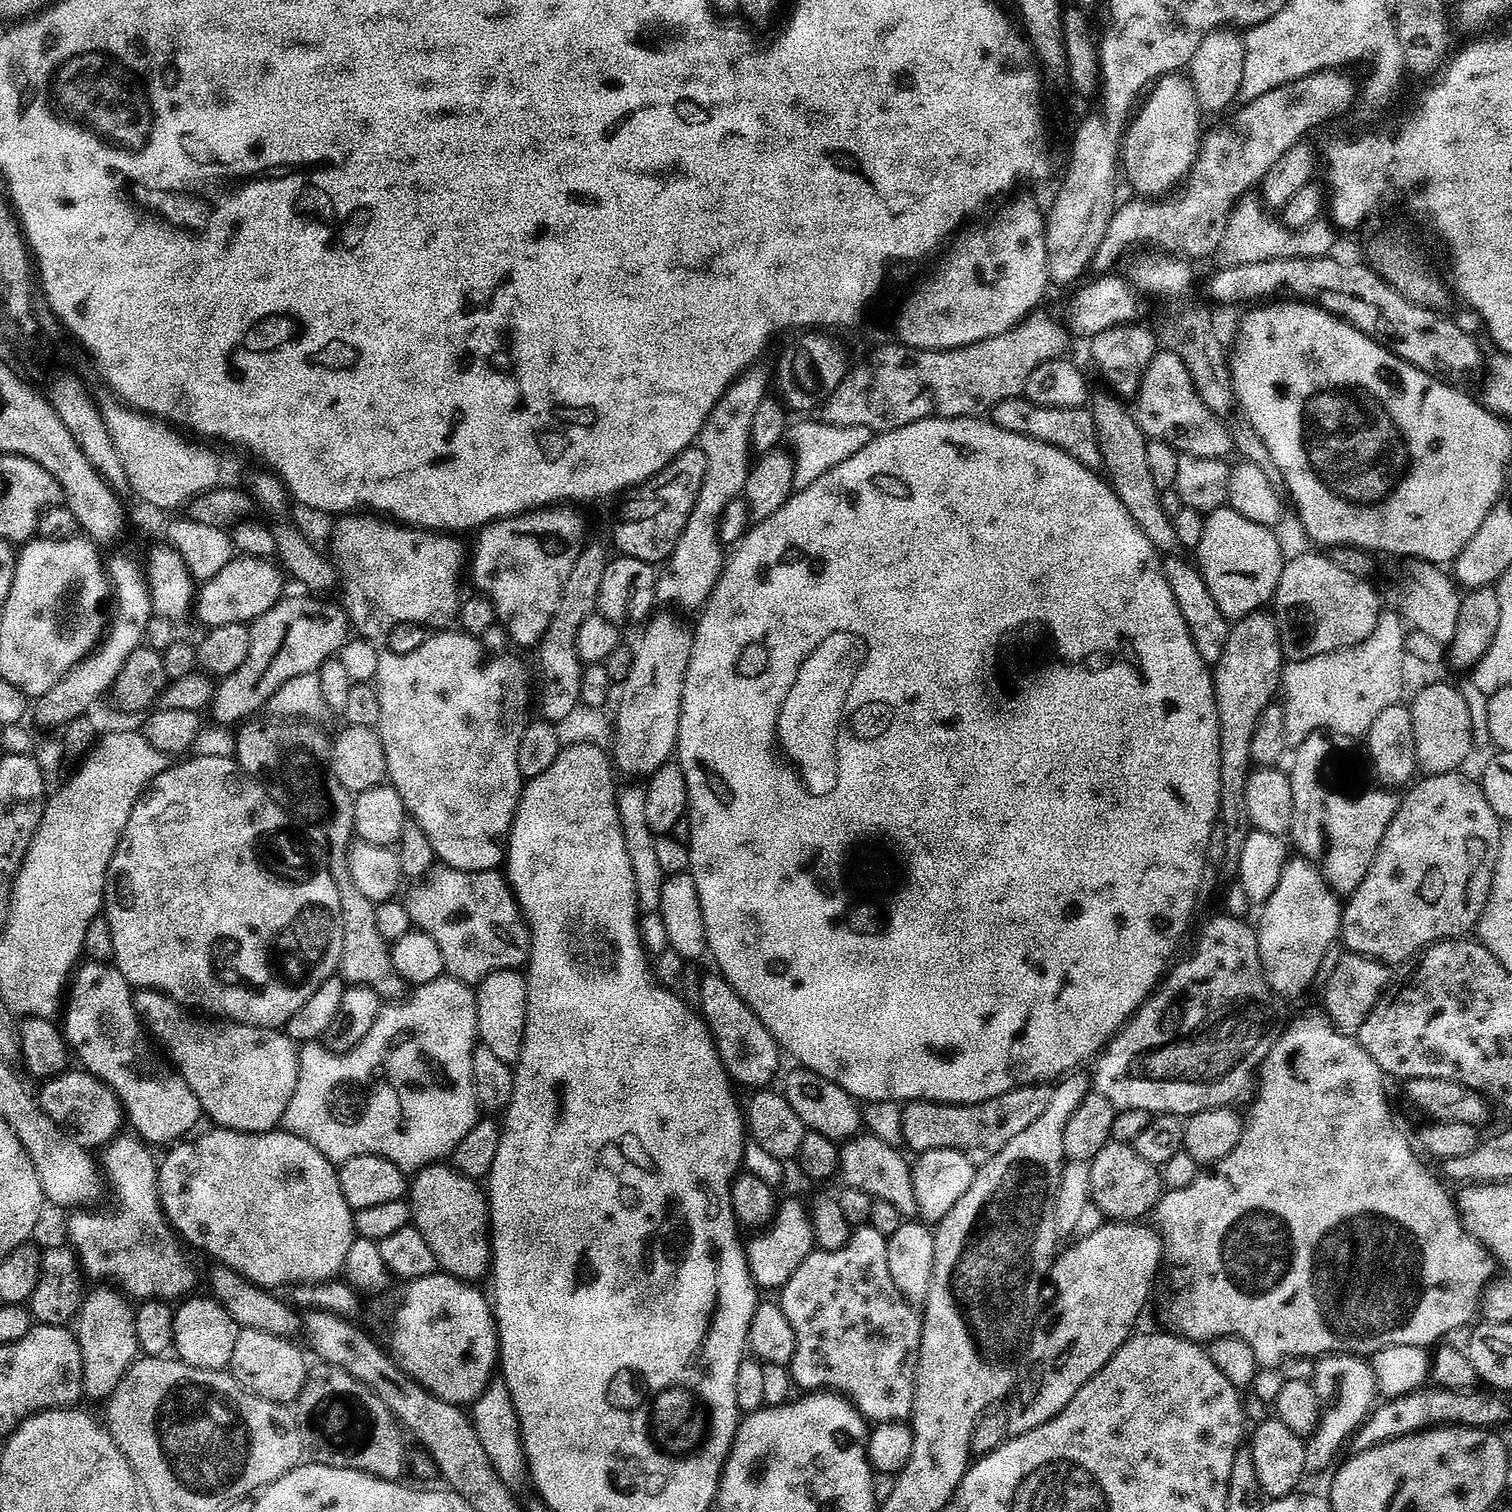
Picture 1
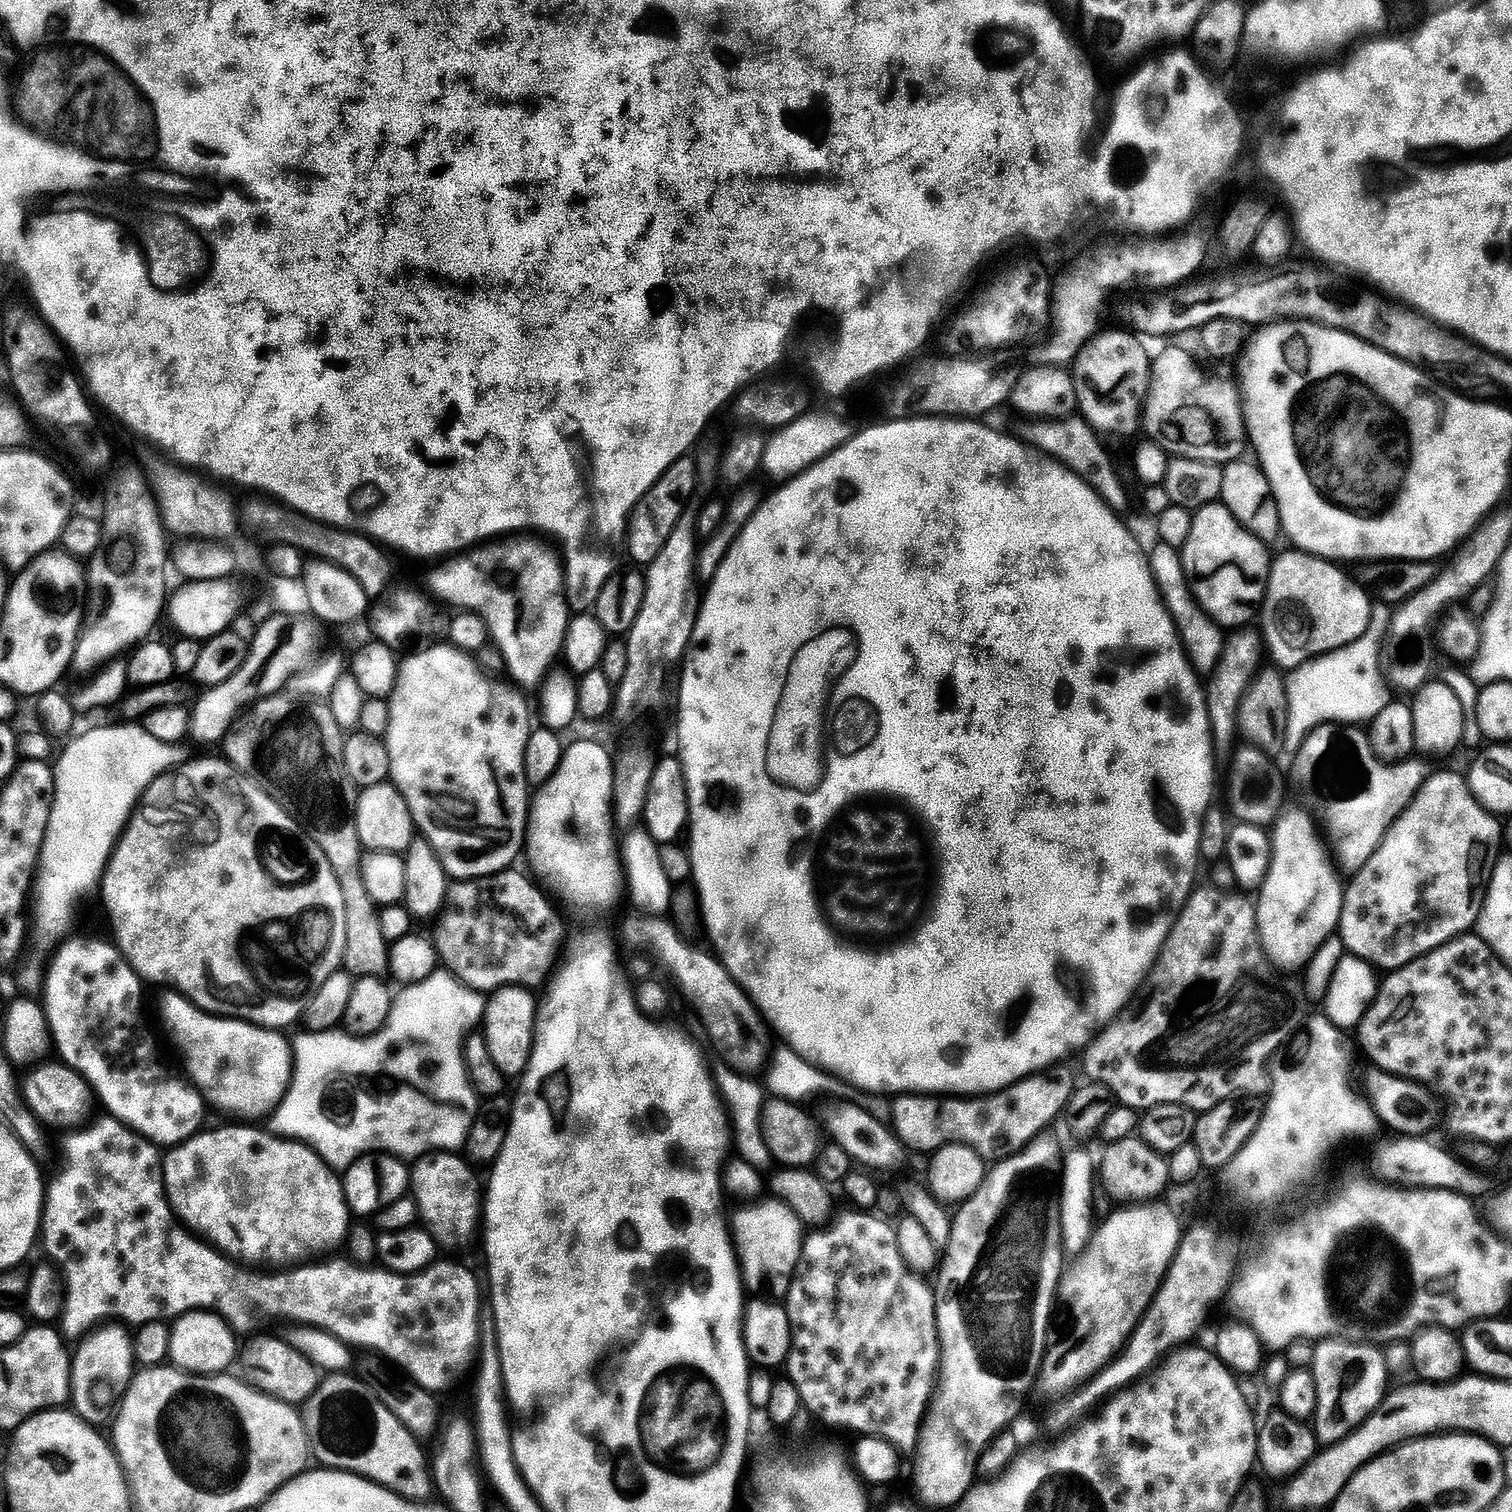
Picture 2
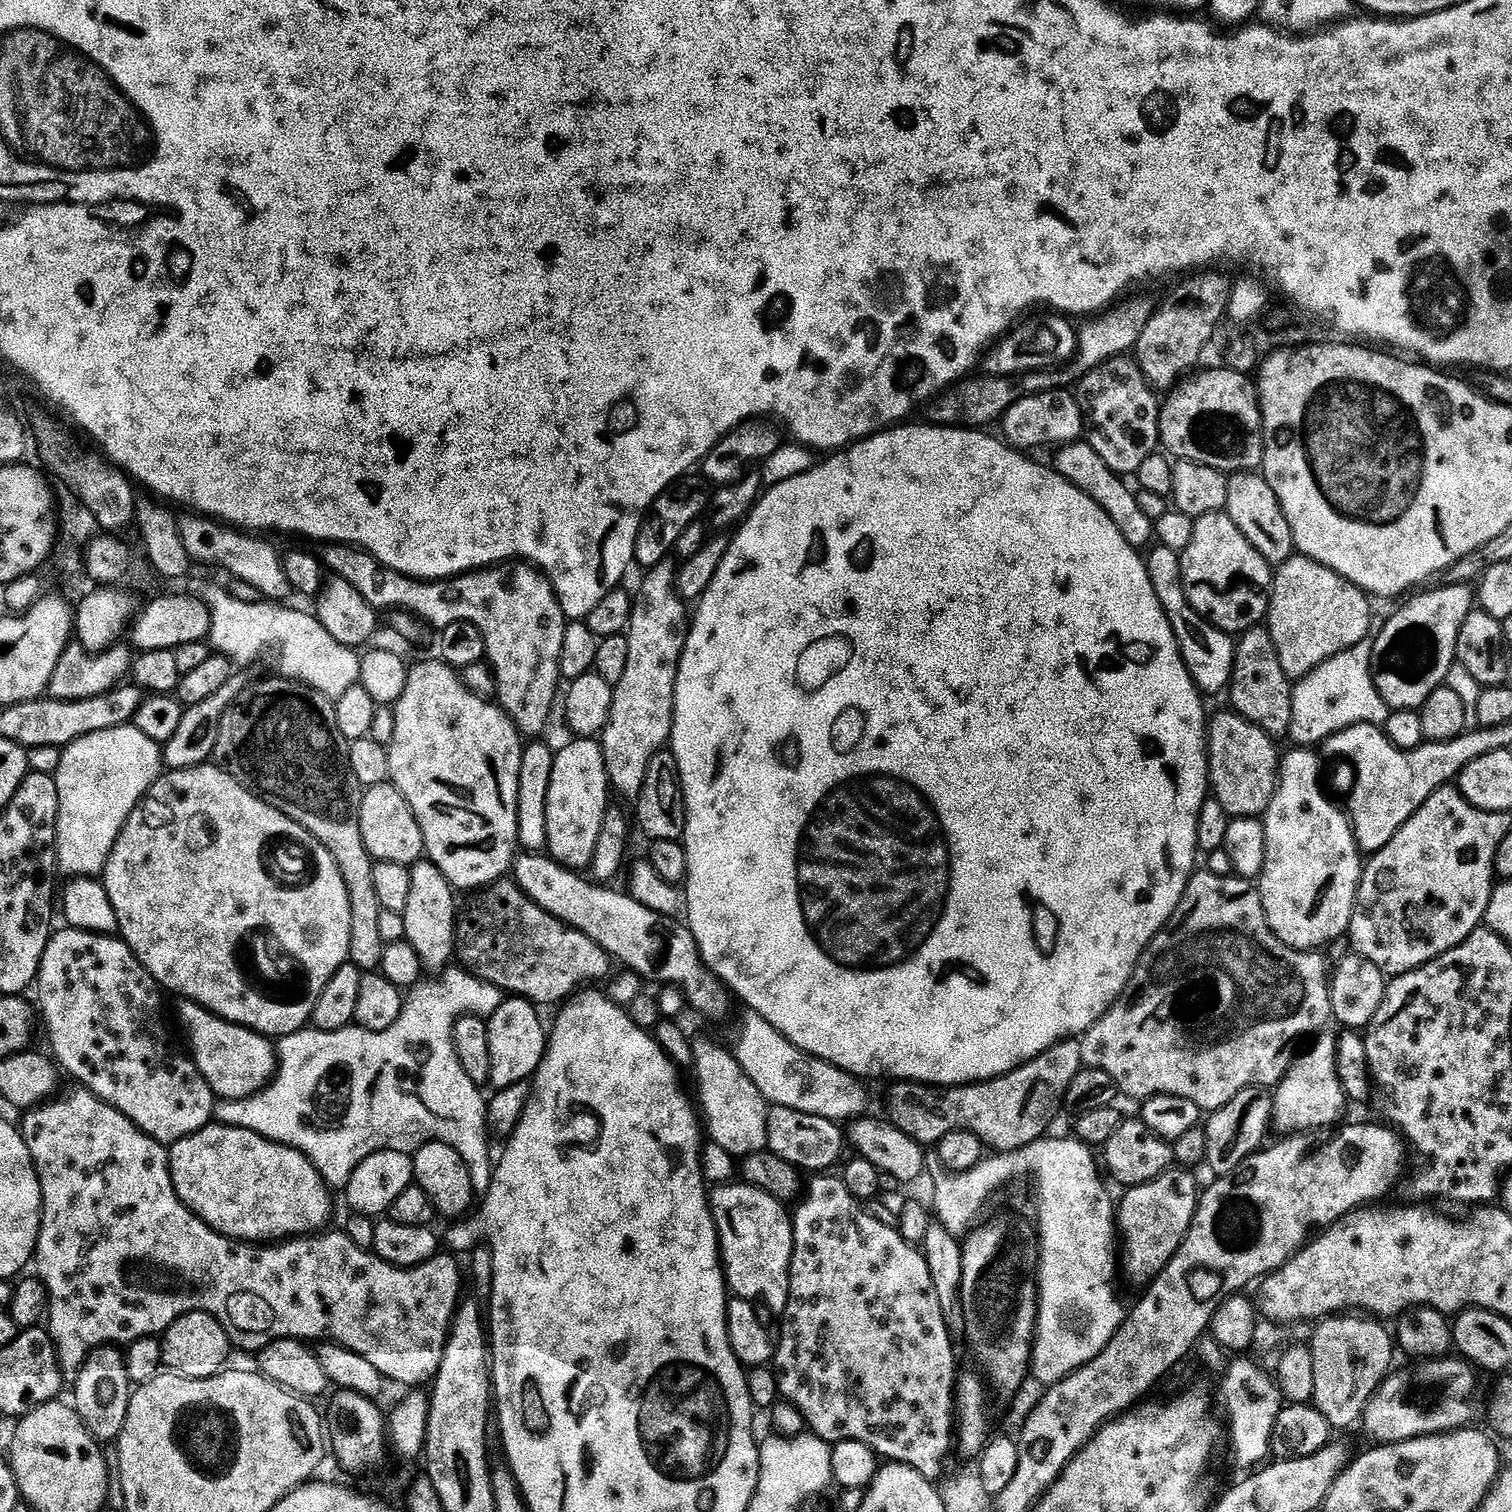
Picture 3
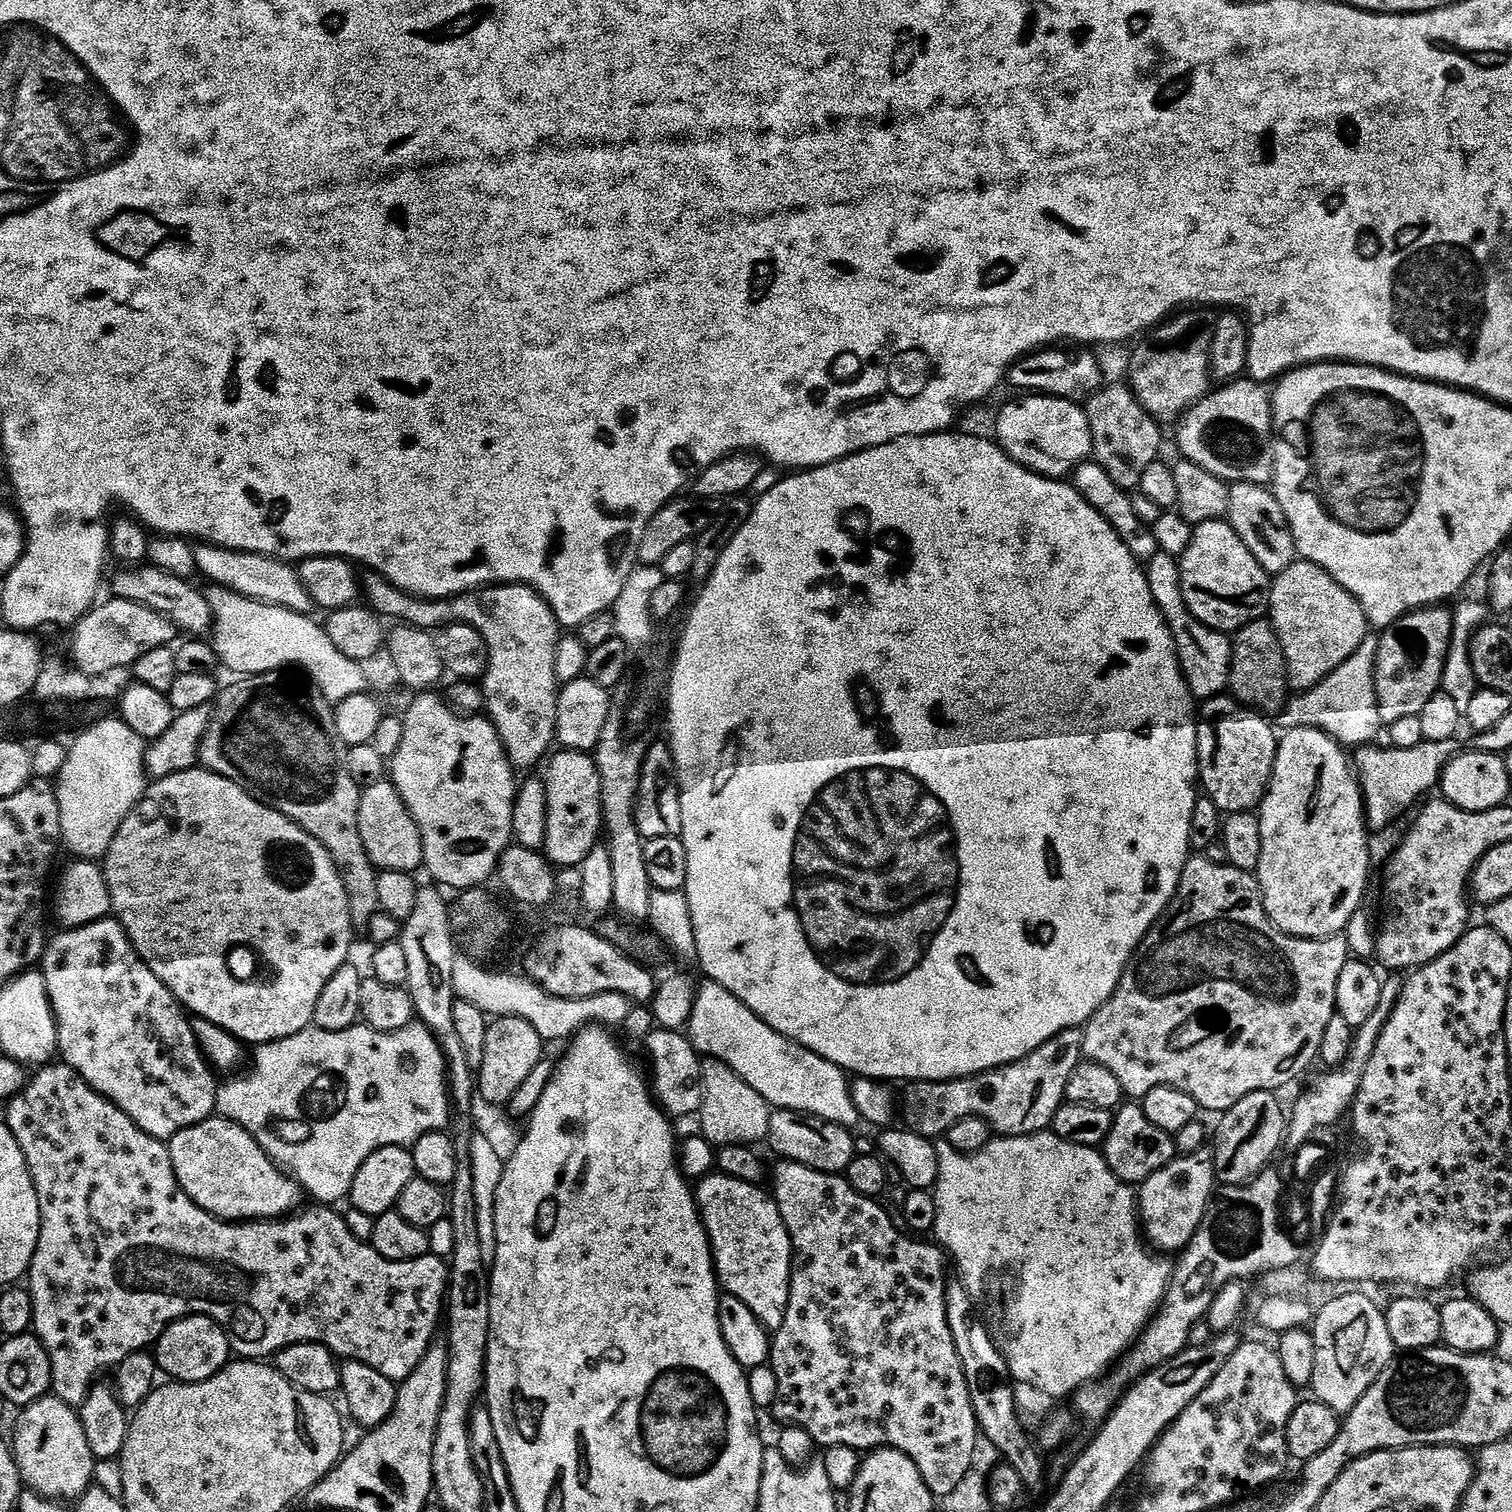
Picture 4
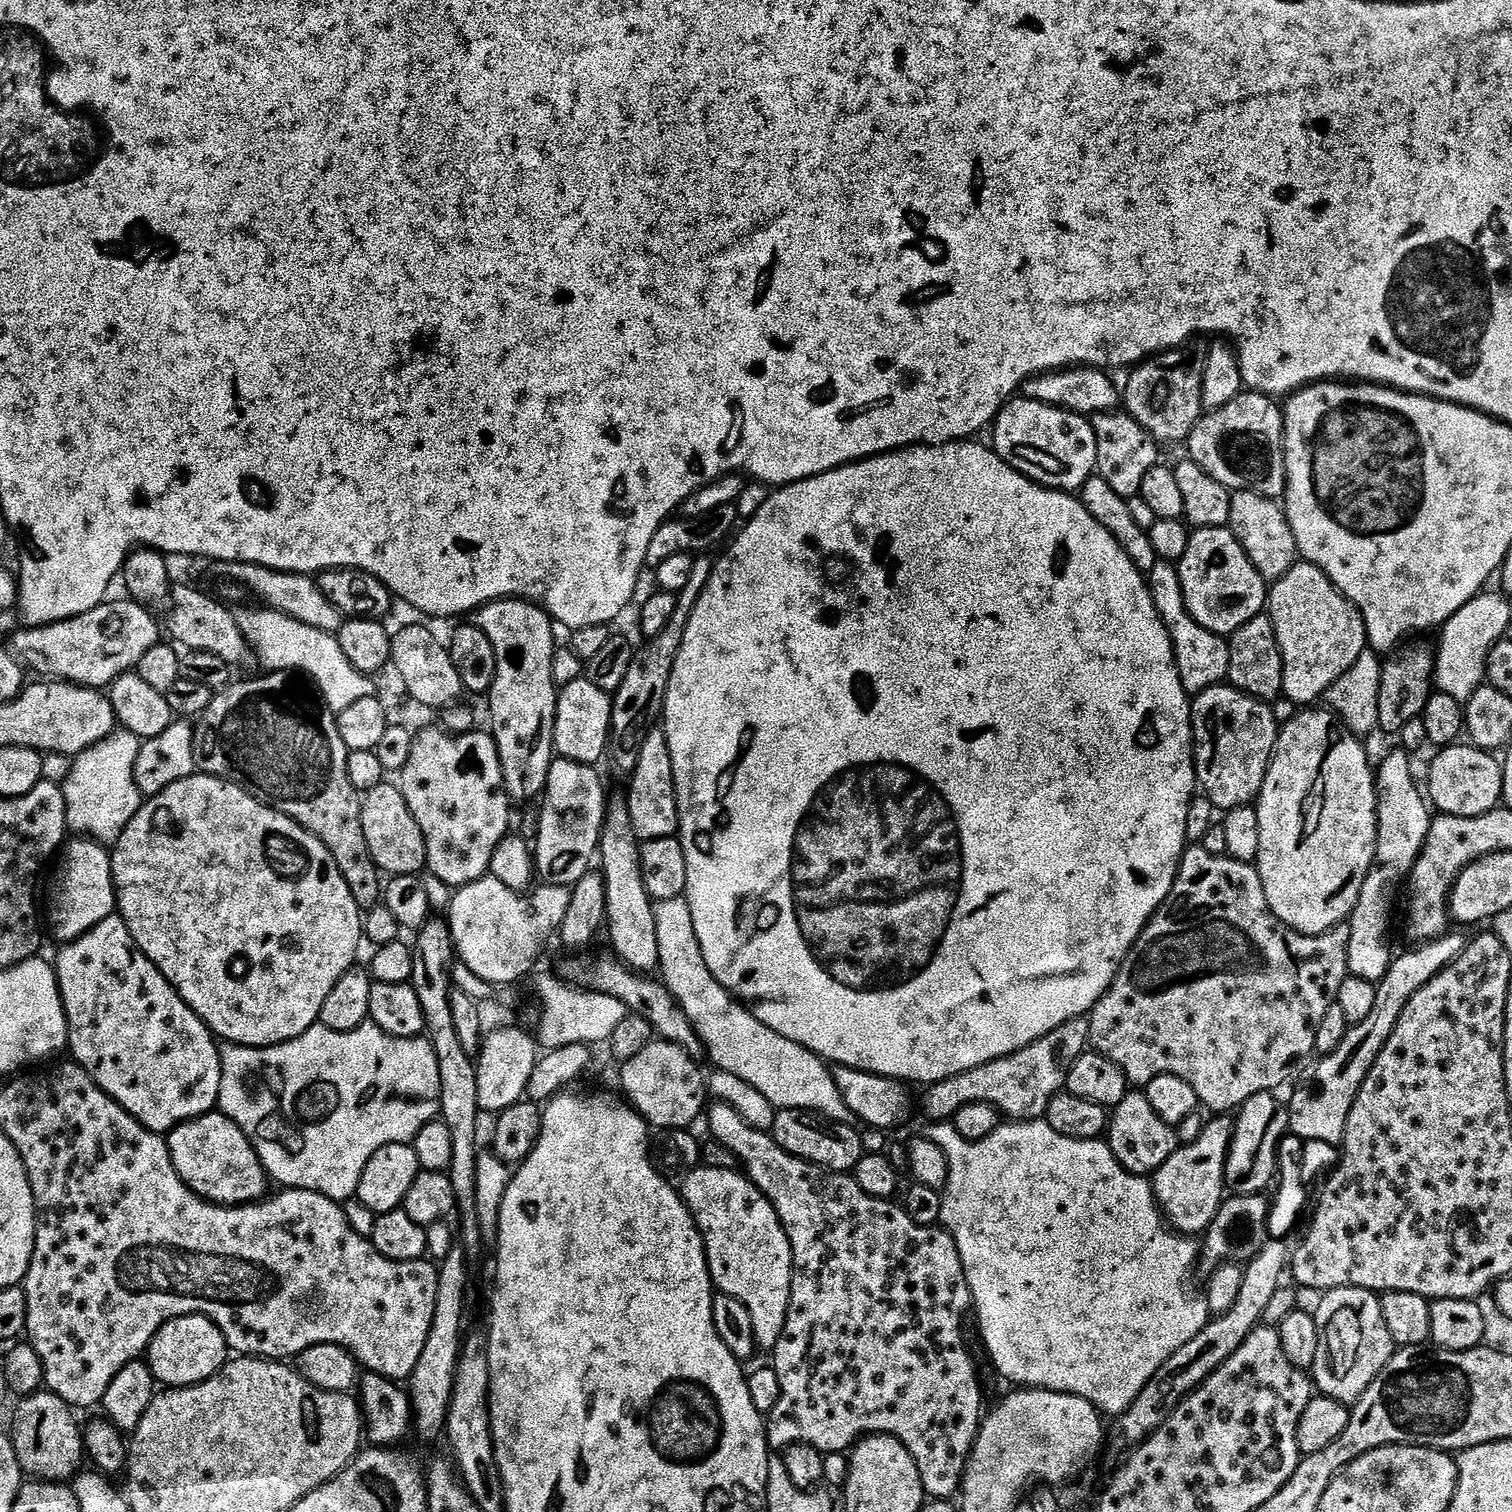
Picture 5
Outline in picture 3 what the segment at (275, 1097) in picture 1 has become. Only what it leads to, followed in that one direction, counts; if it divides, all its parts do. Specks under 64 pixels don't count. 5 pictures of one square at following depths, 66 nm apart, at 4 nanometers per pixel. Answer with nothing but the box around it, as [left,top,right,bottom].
[176,999,278,1101]

